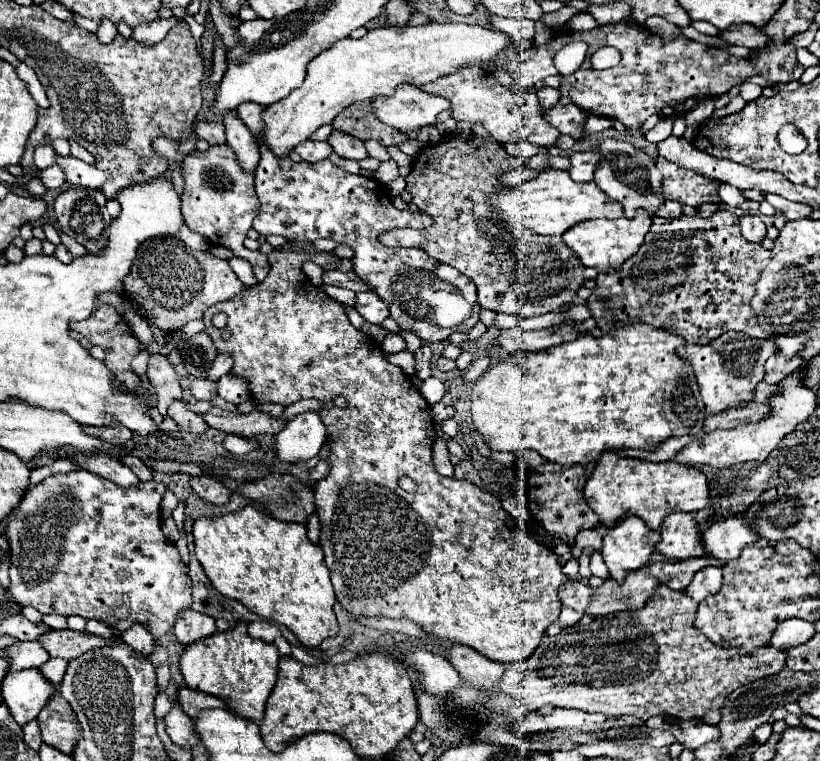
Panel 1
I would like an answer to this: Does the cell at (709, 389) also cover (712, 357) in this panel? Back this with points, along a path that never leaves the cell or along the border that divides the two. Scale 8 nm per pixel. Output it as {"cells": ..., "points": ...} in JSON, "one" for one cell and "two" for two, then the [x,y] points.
{"cells":"one","points":[[711,372]]}

